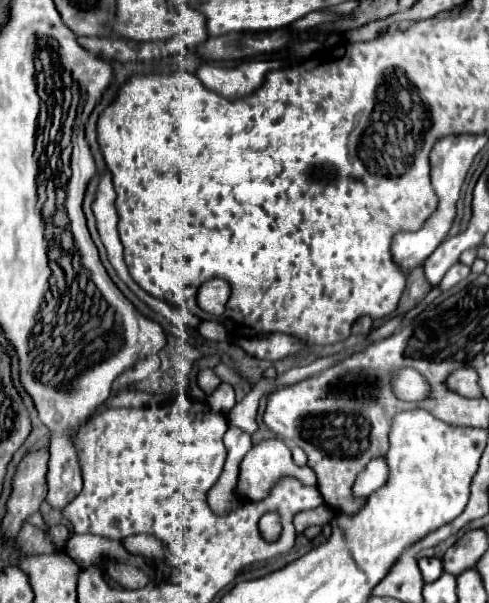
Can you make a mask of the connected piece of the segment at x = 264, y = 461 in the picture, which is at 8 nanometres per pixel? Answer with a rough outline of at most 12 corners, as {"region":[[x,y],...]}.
{"region":[[279,438],[263,440],[245,455],[237,494],[261,500],[283,476],[307,486],[317,478],[297,466]]}

